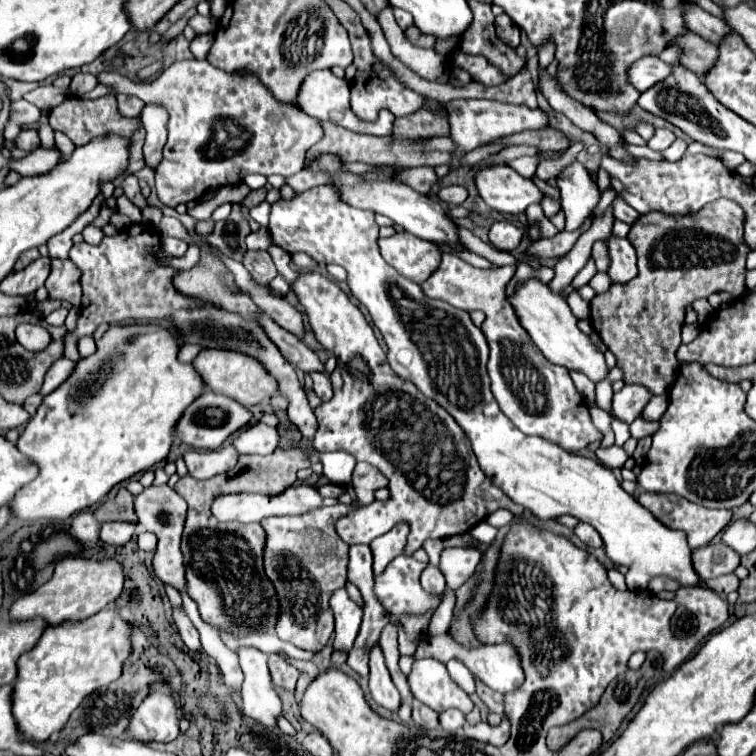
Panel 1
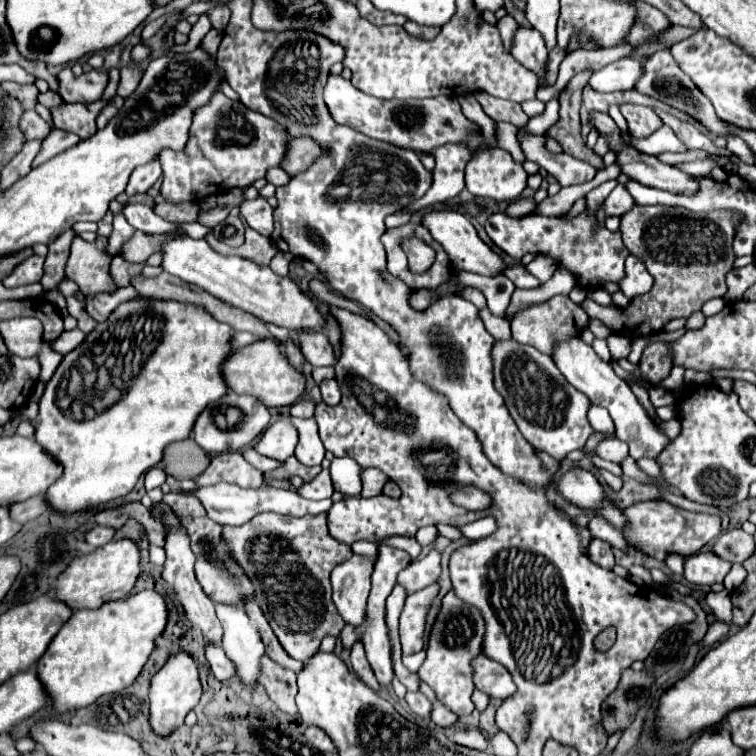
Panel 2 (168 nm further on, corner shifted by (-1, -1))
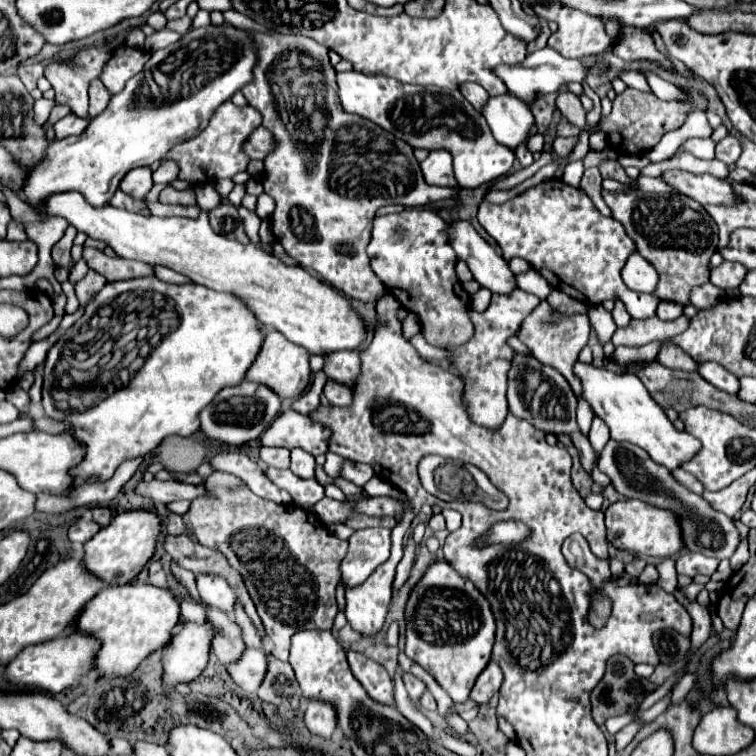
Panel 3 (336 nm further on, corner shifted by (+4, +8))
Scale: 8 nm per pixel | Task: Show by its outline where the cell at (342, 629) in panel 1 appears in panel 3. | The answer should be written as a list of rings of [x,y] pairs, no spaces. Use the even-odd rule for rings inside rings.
[[[361,529],[349,537],[349,551],[339,565],[345,589],[361,585],[389,557],[389,529]]]

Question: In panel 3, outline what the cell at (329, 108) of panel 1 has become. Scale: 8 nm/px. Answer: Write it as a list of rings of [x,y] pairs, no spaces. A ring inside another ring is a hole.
[[[355,71],[337,73],[339,99],[347,113],[359,115],[407,141],[411,147],[449,149],[459,187],[477,189],[505,177],[515,161],[515,151],[503,147],[491,133],[485,117],[471,107],[459,89],[403,85],[387,77],[371,77]]]

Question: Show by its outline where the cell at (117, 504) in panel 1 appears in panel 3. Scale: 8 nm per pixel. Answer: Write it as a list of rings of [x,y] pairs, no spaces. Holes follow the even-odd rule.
[[[97,505],[97,507],[91,509],[91,513],[93,513],[93,521],[97,521],[101,527],[105,527],[105,525],[111,523],[111,511],[109,511],[109,507]]]

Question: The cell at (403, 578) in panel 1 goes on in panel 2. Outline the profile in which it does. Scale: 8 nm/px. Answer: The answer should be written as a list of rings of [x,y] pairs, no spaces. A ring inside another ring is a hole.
[[[433,549],[426,558],[418,562],[410,562],[408,568],[404,568],[398,574],[398,584],[404,586],[410,594],[416,590],[426,588],[428,584],[435,582],[441,573],[441,554]]]

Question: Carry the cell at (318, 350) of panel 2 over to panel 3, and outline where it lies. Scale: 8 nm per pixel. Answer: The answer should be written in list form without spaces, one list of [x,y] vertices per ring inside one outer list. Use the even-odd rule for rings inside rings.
[[[333,351],[329,355],[323,355],[325,365],[323,371],[329,379],[335,379],[343,385],[355,385],[355,379],[359,375],[359,353],[357,351]]]

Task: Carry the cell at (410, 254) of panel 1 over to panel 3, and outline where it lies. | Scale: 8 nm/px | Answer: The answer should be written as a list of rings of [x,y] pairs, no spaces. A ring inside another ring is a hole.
[[[419,207],[419,209],[405,209],[403,213],[375,217],[373,221],[373,233],[371,243],[367,247],[367,255],[371,259],[371,269],[375,275],[385,283],[387,291],[397,295],[401,299],[403,307],[413,311],[421,319],[421,333],[425,339],[435,347],[453,347],[465,343],[473,335],[473,325],[469,321],[467,309],[469,309],[469,293],[463,293],[463,287],[455,275],[455,263],[457,255],[447,243],[445,235],[445,221],[431,209]],[[397,227],[403,229],[403,233],[397,233]]]

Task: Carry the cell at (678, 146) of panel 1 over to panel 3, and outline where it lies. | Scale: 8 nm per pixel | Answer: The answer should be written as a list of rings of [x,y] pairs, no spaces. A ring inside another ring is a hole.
[[[625,71],[625,73],[621,73],[621,79],[627,87],[635,87],[637,91],[651,91],[645,75],[641,75],[637,71]]]

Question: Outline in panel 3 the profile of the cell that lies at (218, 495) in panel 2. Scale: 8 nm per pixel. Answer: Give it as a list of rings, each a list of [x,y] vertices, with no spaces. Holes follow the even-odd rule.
[[[171,477],[167,481],[159,481],[159,479],[153,479],[151,483],[141,481],[137,485],[137,493],[143,495],[143,497],[149,497],[151,501],[169,503],[169,501],[175,501],[175,499],[189,499],[189,501],[193,501],[197,497],[207,495],[207,489],[205,489],[205,483],[193,485],[193,483],[179,481],[179,479]]]

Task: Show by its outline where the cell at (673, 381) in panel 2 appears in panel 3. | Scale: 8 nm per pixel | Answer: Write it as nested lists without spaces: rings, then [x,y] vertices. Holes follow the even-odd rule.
[[[575,361],[573,365],[575,377],[581,381],[583,393],[581,397],[593,407],[593,411],[609,425],[611,439],[615,441],[629,441],[641,449],[645,449],[651,459],[667,469],[681,467],[687,459],[699,451],[699,441],[685,431],[677,431],[673,423],[667,419],[663,409],[651,399],[645,385],[639,381],[639,377],[625,373],[613,373],[605,367],[595,367],[593,363],[581,363]]]

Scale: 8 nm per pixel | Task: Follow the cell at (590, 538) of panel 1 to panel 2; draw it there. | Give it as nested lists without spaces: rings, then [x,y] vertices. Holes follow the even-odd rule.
[[[594,538],[594,540],[590,542],[590,546],[588,546],[588,556],[590,556],[590,560],[592,560],[594,564],[600,564],[602,568],[608,568],[608,570],[614,568],[614,554],[612,554],[610,544],[606,544],[606,542],[598,540],[598,538]]]

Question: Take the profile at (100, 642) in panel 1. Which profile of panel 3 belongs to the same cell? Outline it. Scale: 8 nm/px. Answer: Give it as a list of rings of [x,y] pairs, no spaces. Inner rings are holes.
[[[129,583],[117,587],[103,587],[91,603],[87,603],[77,615],[77,625],[71,623],[65,635],[81,633],[101,641],[101,647],[95,653],[95,671],[99,679],[129,677],[141,661],[155,649],[167,645],[171,639],[173,627],[179,625],[179,605],[167,589],[147,585],[147,583]]]

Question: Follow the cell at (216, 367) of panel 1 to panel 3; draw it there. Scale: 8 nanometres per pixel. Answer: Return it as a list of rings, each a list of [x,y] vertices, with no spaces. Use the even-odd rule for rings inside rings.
[[[269,331],[265,335],[265,341],[261,345],[261,351],[259,351],[257,359],[247,369],[245,379],[267,385],[281,399],[287,399],[287,397],[293,399],[293,397],[299,397],[307,389],[307,383],[311,379],[311,369],[309,369],[309,361],[307,359],[309,359],[309,351],[305,347],[299,347],[299,345],[291,343],[279,331]]]

